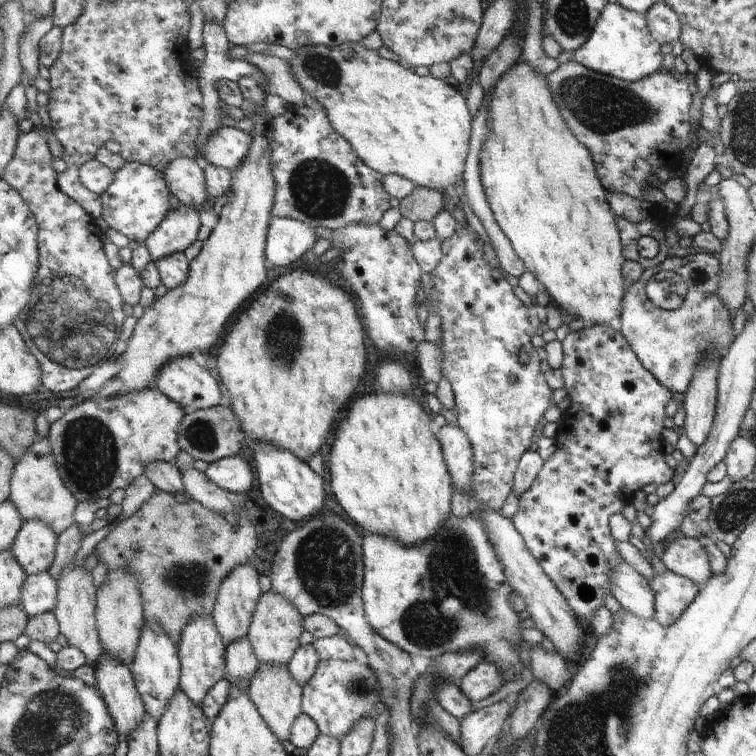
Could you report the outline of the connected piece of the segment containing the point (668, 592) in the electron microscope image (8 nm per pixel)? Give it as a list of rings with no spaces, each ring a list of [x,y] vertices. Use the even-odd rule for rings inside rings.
[[[667,569],[660,574],[653,573],[649,586],[654,594],[653,618],[661,625],[671,624],[676,618],[682,615],[683,609],[695,598],[698,586],[688,578],[676,575]]]

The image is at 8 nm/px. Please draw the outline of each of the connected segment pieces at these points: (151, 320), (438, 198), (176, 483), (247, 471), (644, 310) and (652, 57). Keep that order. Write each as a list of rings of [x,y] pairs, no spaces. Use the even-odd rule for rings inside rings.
[[[243,75],[242,77],[238,77],[235,79],[236,83],[239,85],[239,88],[242,92],[242,97],[244,98],[244,103],[241,109],[245,111],[247,118],[249,118],[253,123],[254,127],[252,131],[249,133],[252,136],[252,143],[250,149],[248,150],[247,156],[243,159],[243,162],[239,163],[239,166],[232,172],[232,185],[230,188],[230,195],[228,196],[228,203],[222,207],[221,214],[218,217],[218,223],[215,228],[211,230],[210,235],[204,241],[204,245],[200,255],[195,259],[190,261],[190,275],[185,284],[178,286],[177,288],[172,288],[171,290],[167,290],[167,292],[162,296],[158,297],[154,300],[154,303],[151,306],[148,306],[144,309],[144,313],[142,317],[137,320],[135,325],[135,329],[131,335],[131,337],[126,342],[126,349],[124,350],[121,359],[123,359],[124,365],[123,368],[112,378],[112,383],[110,384],[113,387],[113,391],[115,393],[128,393],[133,391],[140,391],[144,388],[149,388],[155,386],[156,376],[160,371],[160,368],[167,364],[172,358],[181,356],[181,355],[191,355],[194,351],[199,351],[202,353],[209,353],[211,350],[211,346],[223,337],[223,328],[225,328],[225,324],[239,312],[255,296],[258,294],[259,290],[267,288],[269,285],[269,260],[266,257],[266,240],[267,235],[269,234],[268,230],[270,227],[270,222],[273,219],[273,210],[274,210],[274,202],[276,197],[276,180],[274,177],[274,168],[272,167],[272,135],[274,132],[272,131],[272,124],[270,123],[270,117],[267,112],[263,111],[263,102],[265,102],[265,98],[270,94],[268,90],[263,89],[263,82],[261,80],[257,80],[255,76],[247,76]]]
[[[416,187],[409,196],[400,200],[399,204],[401,215],[409,218],[413,223],[424,220],[433,223],[444,208],[442,192],[429,187]]]
[[[150,462],[146,466],[145,475],[155,488],[171,494],[182,491],[185,498],[191,499],[191,496],[186,492],[182,472],[175,467],[174,462]]]
[[[239,455],[212,462],[206,470],[206,475],[221,488],[234,493],[251,490],[255,482],[253,468]]]
[[[697,249],[682,257],[669,256],[657,266],[643,270],[638,281],[623,291],[621,297],[618,331],[643,368],[677,397],[683,394],[688,380],[691,380],[692,368],[701,357],[717,355],[721,358],[733,342],[732,316],[715,294],[718,266],[717,255]],[[659,271],[673,271],[686,284],[686,293],[679,308],[671,310],[657,308],[645,296],[645,283],[650,276]]]
[[[617,1],[608,3],[599,13],[591,34],[571,54],[573,61],[595,72],[635,82],[661,68],[662,54],[659,44],[651,38],[644,15],[623,8]]]

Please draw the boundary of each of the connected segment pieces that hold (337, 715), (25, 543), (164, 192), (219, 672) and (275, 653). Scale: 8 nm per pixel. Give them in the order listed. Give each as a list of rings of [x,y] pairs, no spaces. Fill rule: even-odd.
[[[323,659],[318,664],[313,678],[304,686],[303,712],[318,724],[320,732],[343,738],[353,725],[364,716],[374,719],[385,712],[381,700],[381,685],[377,675],[369,665],[358,661]]]
[[[41,519],[25,521],[22,531],[10,548],[28,575],[49,571],[58,552],[59,535]]]
[[[127,163],[125,167],[116,172],[115,182],[109,187],[109,190],[102,194],[103,206],[105,206],[102,218],[110,228],[125,235],[129,240],[144,243],[168,215],[169,208],[171,208],[169,193],[171,193],[170,186],[167,184],[164,172],[141,163]]]
[[[195,615],[184,628],[178,643],[182,662],[180,688],[183,689],[195,704],[203,704],[207,693],[221,680],[227,678],[227,646],[219,632],[214,615]]]
[[[271,590],[263,593],[247,634],[260,662],[289,665],[295,651],[300,647],[299,638],[303,634],[304,624],[305,618],[302,612],[299,612],[286,596]]]

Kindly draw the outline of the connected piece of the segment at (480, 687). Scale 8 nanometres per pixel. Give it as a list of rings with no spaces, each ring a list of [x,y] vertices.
[[[481,661],[465,677],[459,679],[457,685],[469,700],[479,702],[479,700],[491,696],[493,692],[497,692],[503,682],[496,665]]]

